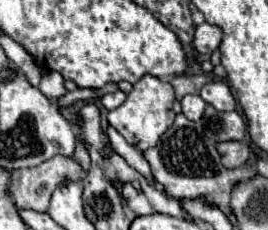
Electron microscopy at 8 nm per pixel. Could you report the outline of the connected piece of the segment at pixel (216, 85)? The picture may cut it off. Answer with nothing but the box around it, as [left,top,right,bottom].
[201,80,235,110]

